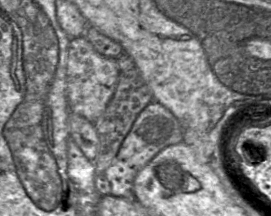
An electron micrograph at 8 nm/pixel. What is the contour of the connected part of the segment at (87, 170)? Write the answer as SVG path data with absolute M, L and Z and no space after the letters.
M72 138L67 142L68 167L67 172L76 189L87 195L97 193L100 199L103 197L95 187L95 177L97 175L93 162L88 160L79 146Z

